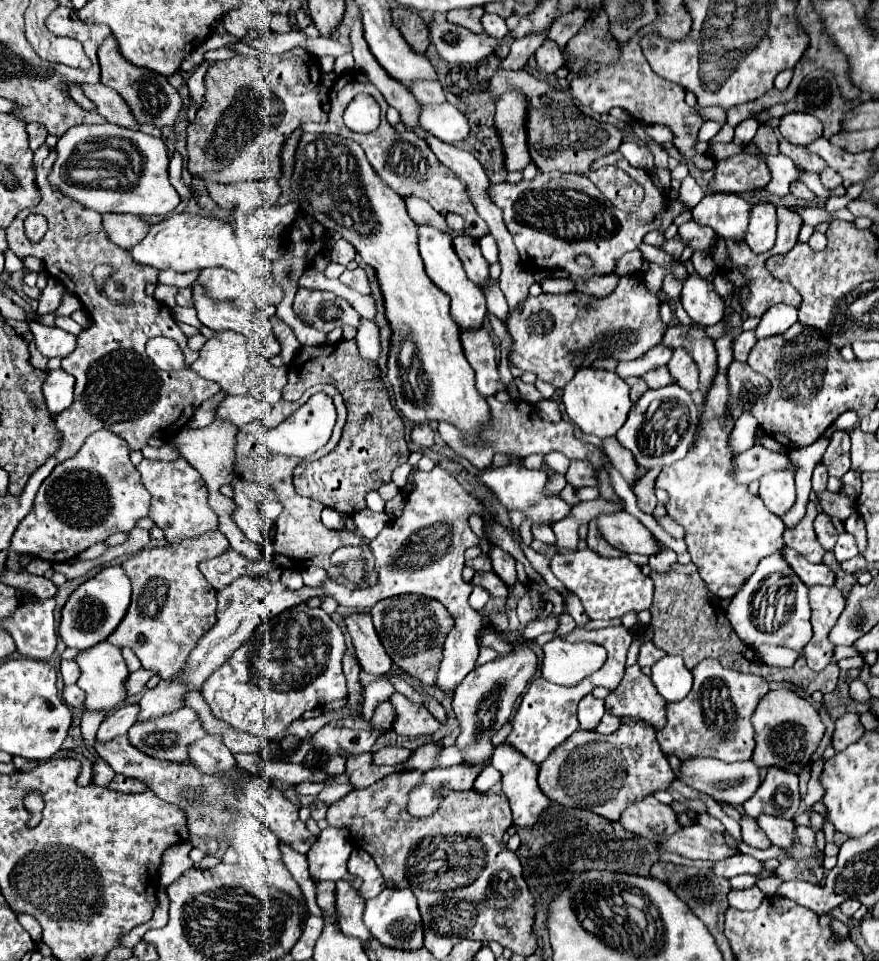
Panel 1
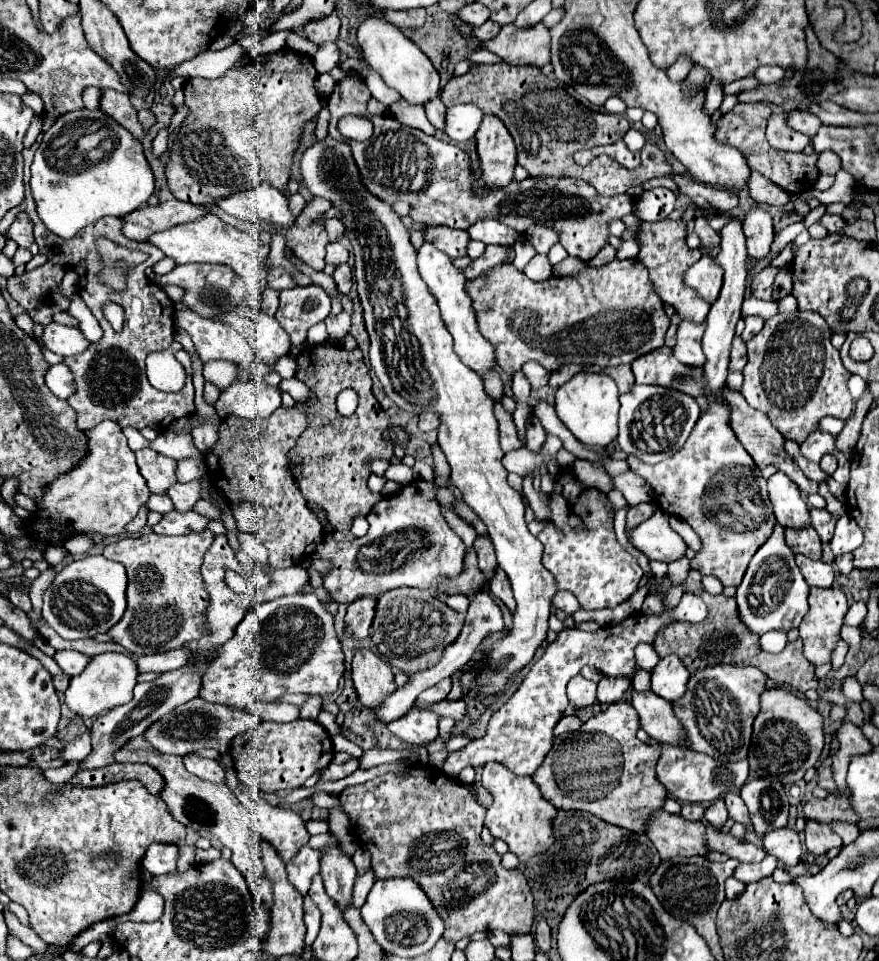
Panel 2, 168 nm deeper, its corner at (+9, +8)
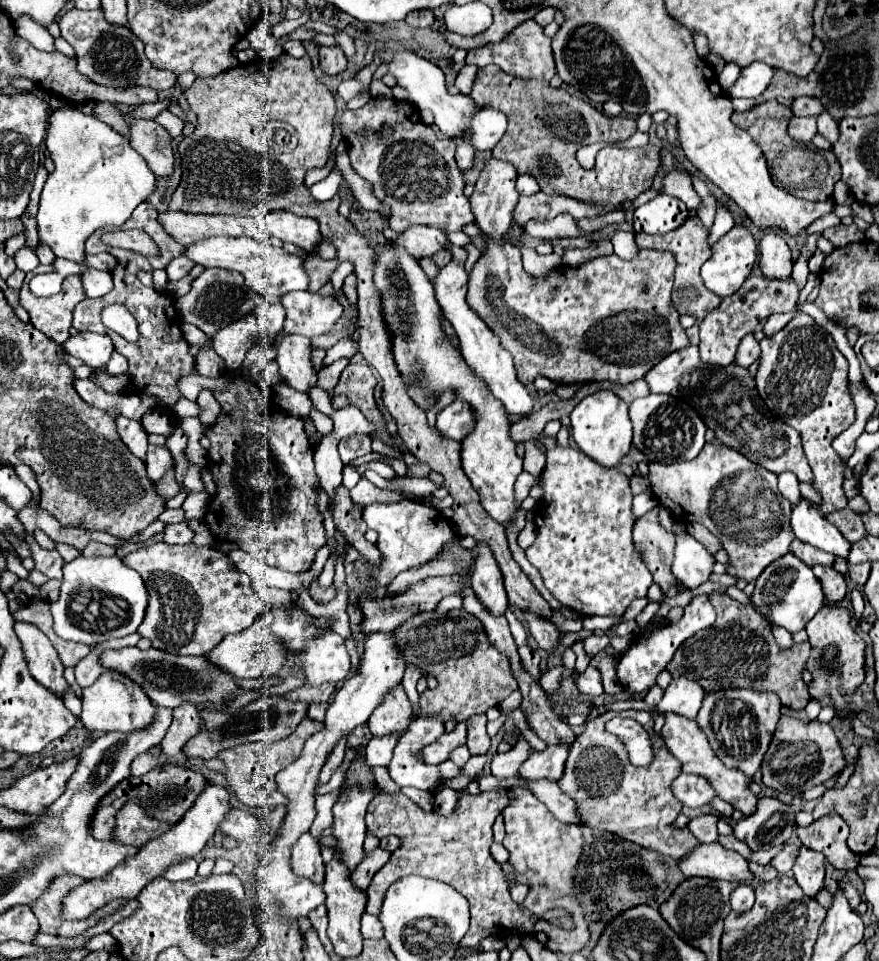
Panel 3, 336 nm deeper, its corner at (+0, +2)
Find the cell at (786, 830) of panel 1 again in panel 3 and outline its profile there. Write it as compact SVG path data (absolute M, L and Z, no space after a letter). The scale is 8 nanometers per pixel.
M801 848L797 862L793 866L793 876L801 890L815 898L823 890L823 880L825 880L825 856L821 852Z

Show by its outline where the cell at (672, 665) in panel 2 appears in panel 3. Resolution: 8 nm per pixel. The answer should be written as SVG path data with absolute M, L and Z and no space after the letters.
M675 678L665 690L665 696L657 708L661 712L673 712L689 720L695 720L703 698L705 698L705 692L697 682L687 678Z

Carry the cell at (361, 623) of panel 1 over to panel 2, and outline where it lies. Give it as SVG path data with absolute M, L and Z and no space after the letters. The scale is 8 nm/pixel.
M362 648L354 654L352 680L360 702L370 710L376 708L388 692L396 690L390 664L370 648Z

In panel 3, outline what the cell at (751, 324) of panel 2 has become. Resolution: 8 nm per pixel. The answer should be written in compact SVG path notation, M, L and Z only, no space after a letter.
M787 312L787 314L773 314L773 316L769 316L769 318L767 318L767 322L765 322L763 332L765 332L767 336L777 334L779 330L783 330L783 328L791 322L791 318L793 318L793 316L795 316L795 312Z

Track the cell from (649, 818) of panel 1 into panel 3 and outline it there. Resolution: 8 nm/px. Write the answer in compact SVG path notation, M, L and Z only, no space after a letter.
M719 842L699 844L693 854L689 854L679 862L679 868L687 878L699 876L699 878L741 882L745 886L751 886L753 890L765 884L765 880L753 882L753 872L749 870L749 862L737 852L725 850Z

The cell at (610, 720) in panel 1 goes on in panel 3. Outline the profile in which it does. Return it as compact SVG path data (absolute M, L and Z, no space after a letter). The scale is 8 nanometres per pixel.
M547 746L547 750L543 752L531 752L529 758L521 764L519 776L527 780L547 778L551 782L559 782L563 776L567 754L569 752L565 750L565 746Z

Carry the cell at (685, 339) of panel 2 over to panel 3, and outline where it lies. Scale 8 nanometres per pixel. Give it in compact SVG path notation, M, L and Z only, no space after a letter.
M763 274L749 276L747 282L741 286L741 290L727 296L721 302L721 306L717 310L709 312L703 318L703 322L699 324L699 328L701 328L701 334L699 334L701 336L701 342L699 342L701 360L705 360L707 364L713 364L713 366L731 364L735 360L735 352L737 352L741 338L749 332L753 332L753 328L761 320L767 320L771 314L793 312L797 298L799 298L799 290L797 290L797 284L793 282L793 278L789 278L787 282L777 282L777 280L765 278Z

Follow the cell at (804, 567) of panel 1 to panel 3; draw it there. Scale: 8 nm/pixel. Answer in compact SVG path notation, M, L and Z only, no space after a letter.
M815 566L813 572L821 580L821 584L823 584L825 600L829 600L829 602L841 602L845 598L845 592L847 592L845 590L845 578L835 568Z

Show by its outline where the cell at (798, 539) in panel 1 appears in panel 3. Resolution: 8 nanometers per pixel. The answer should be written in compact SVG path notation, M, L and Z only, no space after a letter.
M793 540L791 542L791 552L807 566L817 566L817 564L833 566L833 560L835 560L831 554L825 554L825 552L817 550L817 548L801 542L801 540Z

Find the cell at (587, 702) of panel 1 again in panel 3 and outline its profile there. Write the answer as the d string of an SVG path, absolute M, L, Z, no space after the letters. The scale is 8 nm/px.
M587 666L587 670L577 678L577 686L581 694L585 696L599 696L603 694L603 684L601 684L601 674L595 666Z

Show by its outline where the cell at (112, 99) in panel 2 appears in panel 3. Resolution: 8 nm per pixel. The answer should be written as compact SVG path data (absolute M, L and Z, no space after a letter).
M133 120L129 128L131 146L145 158L153 174L157 178L171 176L174 170L174 155L169 132L153 120Z

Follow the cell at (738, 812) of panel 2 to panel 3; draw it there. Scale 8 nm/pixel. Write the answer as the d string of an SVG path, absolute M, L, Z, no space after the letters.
M667 714L667 720L665 720L665 726L661 730L663 734L663 740L665 740L665 746L669 748L669 752L681 760L683 764L683 772L685 774L697 774L697 776L703 776L709 780L709 784L713 786L713 790L717 792L717 796L725 802L729 802L735 810L741 810L745 816L753 814L755 806L757 806L757 796L751 792L749 784L751 784L751 776L745 776L741 774L741 770L733 770L733 768L727 768L719 758L717 754L713 752L713 748L709 746L709 740L707 736L703 734L703 730L695 724L695 722L689 722L687 718L681 718L677 714Z

